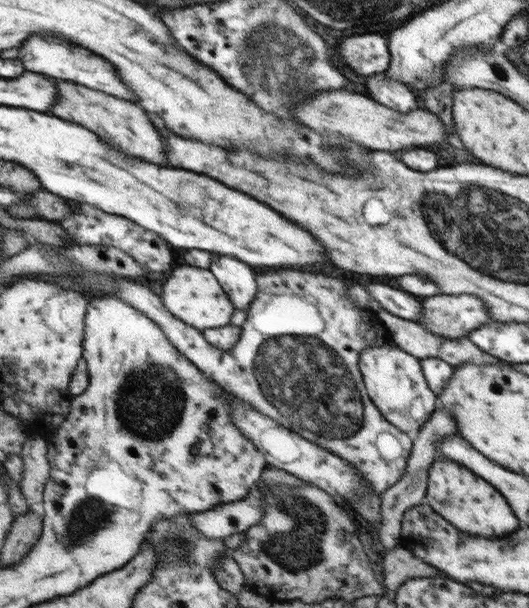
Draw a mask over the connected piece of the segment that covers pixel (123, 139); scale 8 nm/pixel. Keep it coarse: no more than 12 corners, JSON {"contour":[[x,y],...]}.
{"contour":[[50,77],[54,116],[77,122],[127,156],[169,165],[153,115]]}

